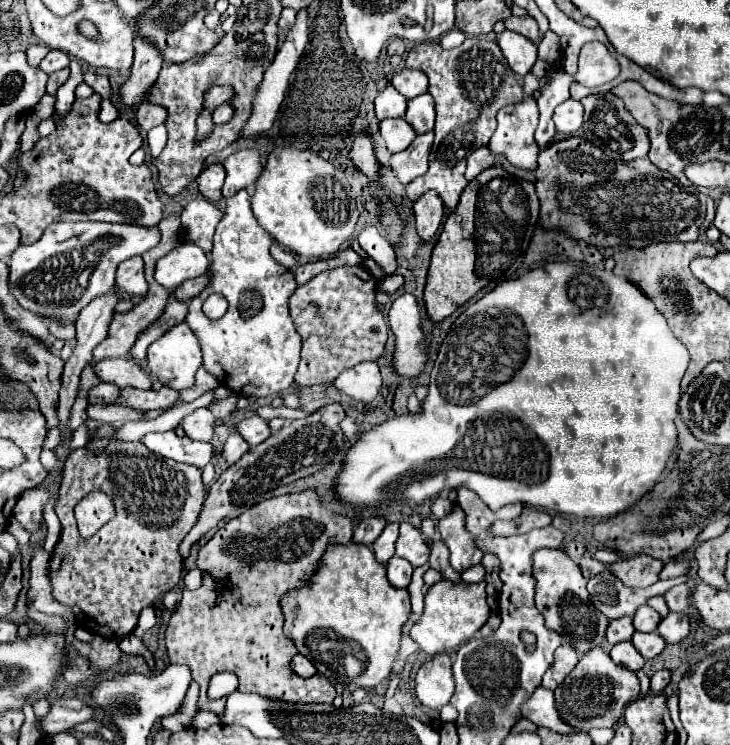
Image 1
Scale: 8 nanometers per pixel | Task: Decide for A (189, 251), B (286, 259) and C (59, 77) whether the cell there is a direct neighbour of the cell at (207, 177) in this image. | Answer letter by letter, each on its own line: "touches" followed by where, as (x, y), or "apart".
A: apart
B: apart
C: apart

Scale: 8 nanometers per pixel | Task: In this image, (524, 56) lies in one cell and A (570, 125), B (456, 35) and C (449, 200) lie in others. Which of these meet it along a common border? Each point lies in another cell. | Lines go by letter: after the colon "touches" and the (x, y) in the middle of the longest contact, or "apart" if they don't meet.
A: apart
B: apart
C: touches (506, 61)

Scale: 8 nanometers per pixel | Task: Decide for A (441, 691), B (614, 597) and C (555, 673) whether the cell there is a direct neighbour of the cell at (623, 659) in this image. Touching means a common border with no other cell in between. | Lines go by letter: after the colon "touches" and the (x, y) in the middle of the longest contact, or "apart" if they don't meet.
A: apart
B: apart
C: apart

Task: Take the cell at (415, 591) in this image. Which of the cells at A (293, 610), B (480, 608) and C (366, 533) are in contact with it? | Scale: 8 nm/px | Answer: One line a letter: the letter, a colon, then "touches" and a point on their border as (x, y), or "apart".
A: touches (409, 601)
B: touches (423, 602)
C: apart

